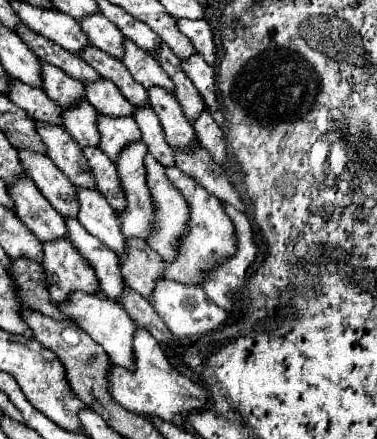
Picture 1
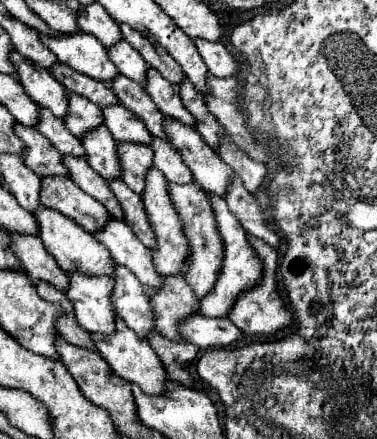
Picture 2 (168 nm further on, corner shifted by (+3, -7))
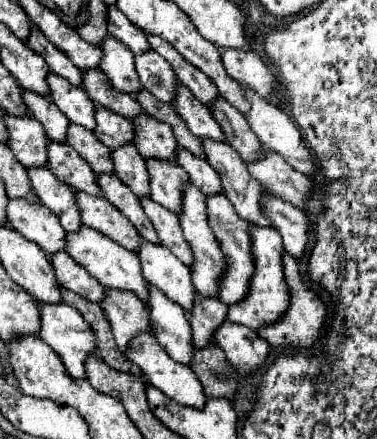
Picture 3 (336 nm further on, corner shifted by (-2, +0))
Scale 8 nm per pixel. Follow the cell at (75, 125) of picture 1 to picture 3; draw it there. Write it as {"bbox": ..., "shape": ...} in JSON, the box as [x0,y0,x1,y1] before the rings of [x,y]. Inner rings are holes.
{"bbox":[113,143,149,197],"shape":[[[133,143],[113,149],[113,173],[137,197],[149,197],[149,173],[145,167],[145,159],[137,153]]]}

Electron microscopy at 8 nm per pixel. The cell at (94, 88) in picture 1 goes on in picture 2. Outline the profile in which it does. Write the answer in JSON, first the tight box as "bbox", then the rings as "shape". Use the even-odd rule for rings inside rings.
{"bbox":[104,104,152,146],"shape":[[[122,104],[104,108],[104,126],[118,142],[134,142],[144,146],[152,144],[152,134],[144,126],[144,122]]]}

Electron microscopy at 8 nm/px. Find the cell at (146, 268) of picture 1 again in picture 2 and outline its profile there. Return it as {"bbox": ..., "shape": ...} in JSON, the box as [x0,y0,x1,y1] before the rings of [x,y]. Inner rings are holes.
{"bbox":[152,276,200,342],"shape":[[[164,276],[162,290],[152,294],[152,306],[156,312],[156,332],[172,342],[180,342],[178,324],[200,312],[200,298],[180,276]]]}

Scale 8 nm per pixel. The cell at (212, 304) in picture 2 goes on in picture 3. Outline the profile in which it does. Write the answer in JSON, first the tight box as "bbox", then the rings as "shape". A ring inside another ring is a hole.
{"bbox":[227,225,289,331],"shape":[[[249,225],[249,239],[251,239],[251,255],[253,255],[255,271],[249,279],[247,295],[241,299],[241,303],[229,305],[227,317],[233,323],[241,323],[241,325],[247,325],[249,329],[257,331],[261,325],[269,325],[285,313],[285,309],[289,305],[289,289],[285,285],[283,265],[281,265],[281,253],[283,253],[281,235],[273,227]]]}

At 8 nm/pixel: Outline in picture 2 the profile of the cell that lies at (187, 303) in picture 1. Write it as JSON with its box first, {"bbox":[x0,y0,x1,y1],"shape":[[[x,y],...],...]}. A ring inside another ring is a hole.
{"bbox":[180,314,244,350],"shape":[[[200,314],[182,322],[180,332],[186,342],[192,342],[202,350],[214,346],[230,346],[244,338],[244,332],[238,330],[228,318],[206,318]]]}

